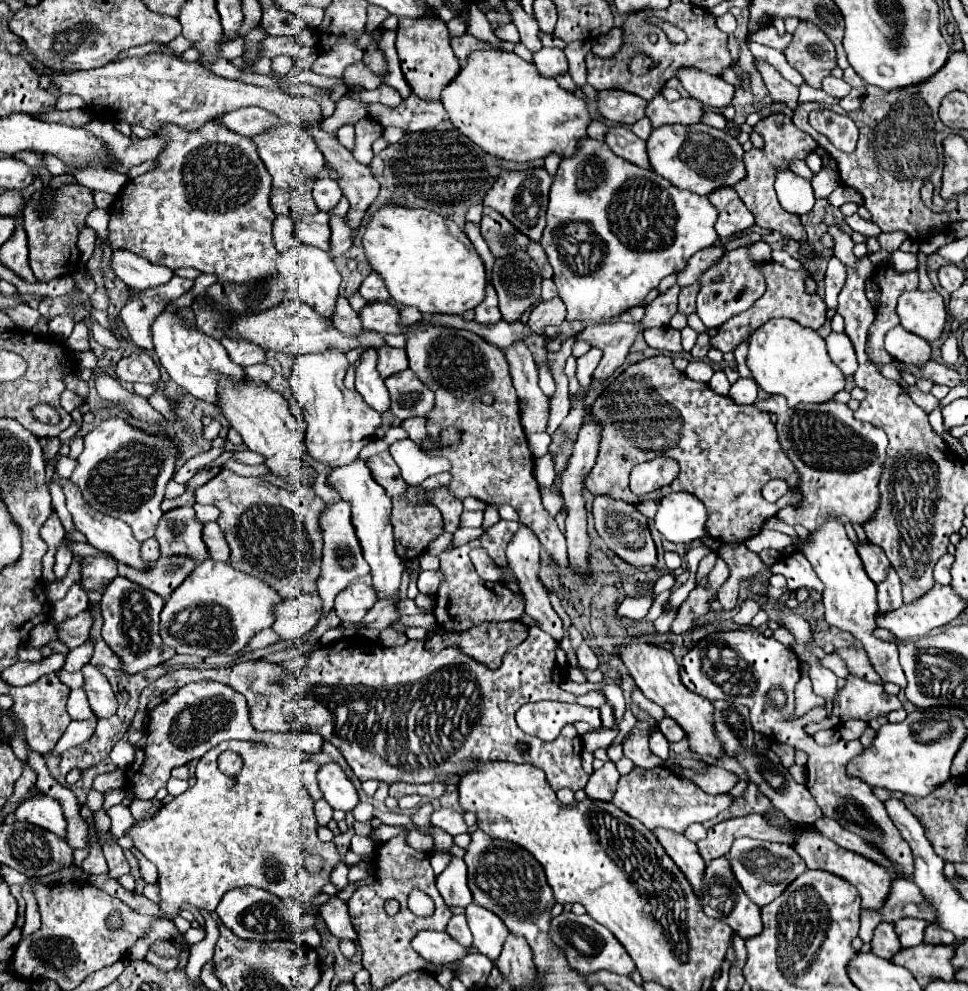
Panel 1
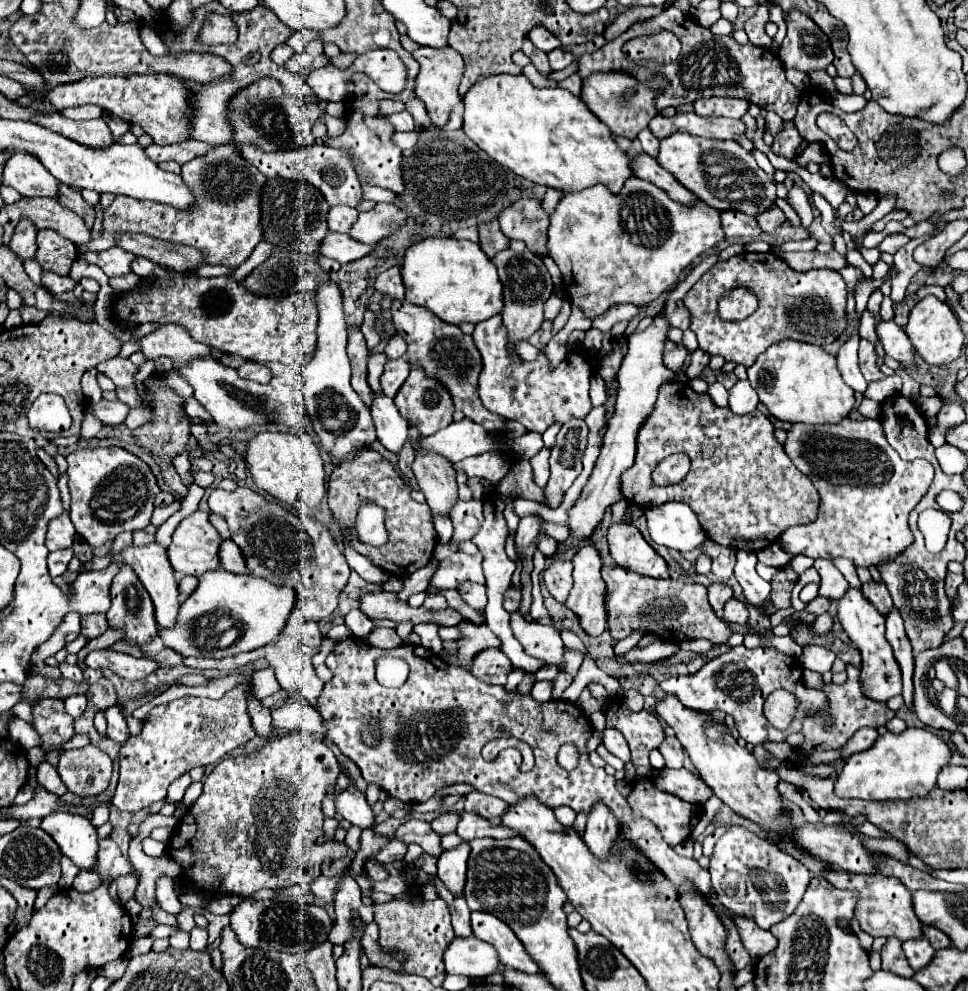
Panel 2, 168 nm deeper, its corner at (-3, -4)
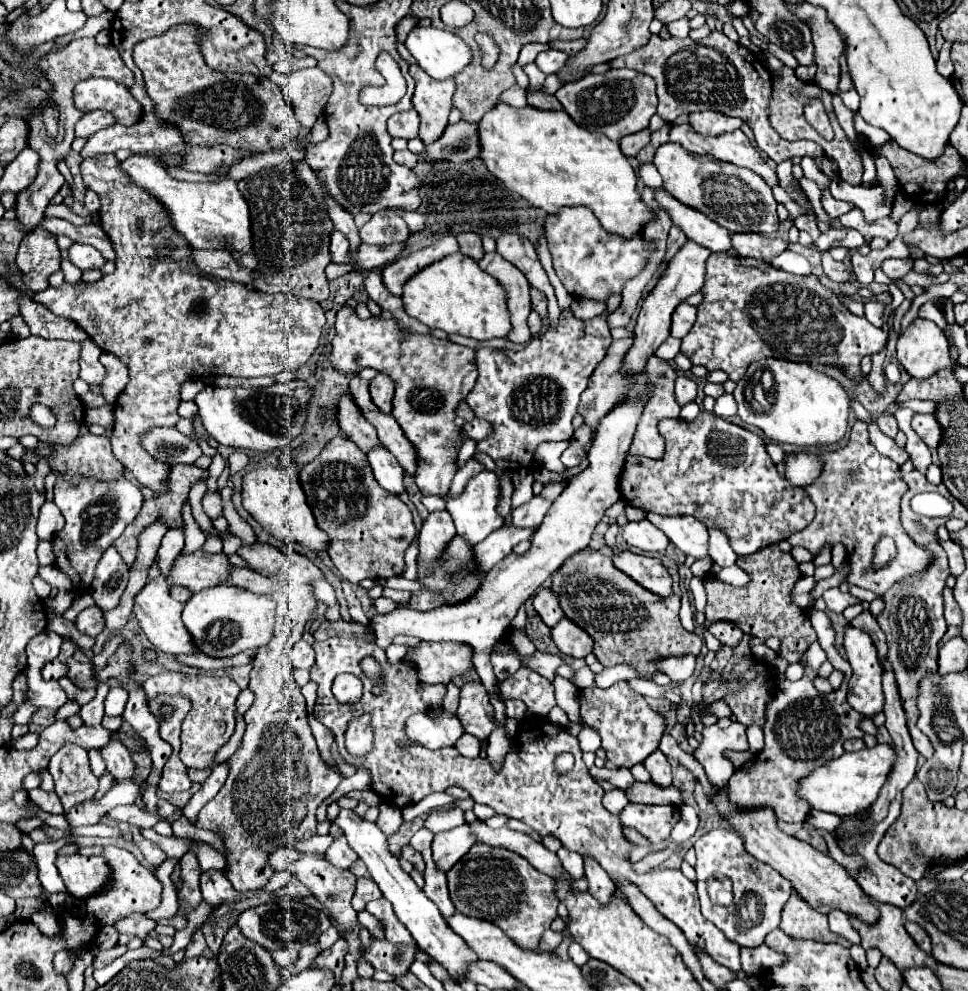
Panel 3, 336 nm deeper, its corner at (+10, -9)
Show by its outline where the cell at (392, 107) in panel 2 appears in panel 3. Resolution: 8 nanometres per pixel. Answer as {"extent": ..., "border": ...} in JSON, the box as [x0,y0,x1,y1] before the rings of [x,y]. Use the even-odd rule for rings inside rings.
{"extent":[387,109,419,141],"border":[[[415,109],[397,113],[387,121],[387,131],[391,137],[401,137],[409,141],[417,137],[417,129],[419,129],[419,115]]]}

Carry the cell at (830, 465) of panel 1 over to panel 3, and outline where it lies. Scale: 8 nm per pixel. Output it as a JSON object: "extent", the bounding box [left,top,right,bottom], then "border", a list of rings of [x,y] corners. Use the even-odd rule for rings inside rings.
{"extent":[787,421,933,595],"border":[[[857,421],[851,429],[851,441],[847,447],[835,453],[823,453],[825,467],[821,477],[805,487],[811,501],[817,507],[815,519],[801,531],[791,535],[787,541],[791,545],[807,547],[811,553],[819,555],[823,543],[843,543],[847,547],[849,577],[851,585],[871,589],[873,593],[885,595],[889,587],[901,579],[919,575],[933,563],[933,555],[917,545],[901,527],[901,497],[907,491],[907,483],[899,477],[899,465],[889,457],[881,455],[869,441],[869,427],[863,421]],[[881,535],[889,535],[897,543],[897,557],[885,569],[871,571],[871,559],[875,543]]]}

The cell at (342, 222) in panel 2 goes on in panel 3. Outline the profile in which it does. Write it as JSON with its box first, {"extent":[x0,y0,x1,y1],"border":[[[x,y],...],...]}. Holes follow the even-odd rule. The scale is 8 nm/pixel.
{"extent":[331,231,349,263],"border":[[[333,231],[331,235],[331,255],[333,263],[349,261],[349,241],[339,231]]]}

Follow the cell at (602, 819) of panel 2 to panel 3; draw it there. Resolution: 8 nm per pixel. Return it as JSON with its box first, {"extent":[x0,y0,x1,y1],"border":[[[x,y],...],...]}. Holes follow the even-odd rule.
{"extent":[585,857,617,903],"border":[[[585,857],[585,875],[589,881],[589,893],[601,903],[609,903],[609,899],[613,897],[613,893],[617,891],[615,883],[609,879],[609,875],[605,873],[605,869],[591,857]]]}

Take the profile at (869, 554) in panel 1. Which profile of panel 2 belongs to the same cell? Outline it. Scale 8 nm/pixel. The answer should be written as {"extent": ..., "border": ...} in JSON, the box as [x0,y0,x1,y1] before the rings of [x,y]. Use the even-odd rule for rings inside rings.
{"extent":[862,580,892,614],"border":[[[870,580],[870,582],[862,584],[862,592],[878,608],[878,612],[886,614],[892,608],[892,598],[890,598],[890,592],[886,590],[886,584],[884,582]]]}

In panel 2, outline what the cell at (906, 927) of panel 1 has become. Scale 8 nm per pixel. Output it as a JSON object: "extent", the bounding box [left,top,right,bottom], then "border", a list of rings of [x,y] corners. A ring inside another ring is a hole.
{"extent":[902,934,934,970],"border":[[[922,934],[922,938],[906,940],[902,944],[902,950],[904,950],[904,954],[906,954],[906,958],[914,970],[924,968],[926,962],[930,962],[930,958],[934,956],[934,948],[930,946],[930,942],[926,942],[924,934]]]}

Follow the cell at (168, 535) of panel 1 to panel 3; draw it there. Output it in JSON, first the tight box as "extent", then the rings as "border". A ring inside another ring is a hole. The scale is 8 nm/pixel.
{"extent":[167,549,231,593],"border":[[[201,549],[191,555],[179,555],[171,577],[167,579],[169,585],[183,585],[193,593],[217,587],[229,581],[231,563],[227,555],[207,555]]]}

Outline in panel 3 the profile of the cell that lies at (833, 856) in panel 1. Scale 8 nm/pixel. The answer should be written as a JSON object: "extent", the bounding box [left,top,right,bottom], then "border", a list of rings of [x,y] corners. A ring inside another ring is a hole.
{"extent":[851,905,937,971],"border":[[[879,905],[881,919],[875,925],[865,925],[859,919],[851,919],[853,927],[861,935],[863,949],[879,949],[899,971],[911,967],[929,967],[937,971],[937,961],[925,955],[903,927],[903,913],[893,905]]]}

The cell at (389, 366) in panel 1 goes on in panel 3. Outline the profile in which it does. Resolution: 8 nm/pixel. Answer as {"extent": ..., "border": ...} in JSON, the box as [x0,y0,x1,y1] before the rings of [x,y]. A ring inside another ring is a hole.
{"extent":[371,373,393,413],"border":[[[379,373],[373,381],[371,381],[371,397],[373,397],[373,403],[383,411],[383,413],[391,413],[393,409],[393,381],[389,379],[389,375],[385,373]]]}

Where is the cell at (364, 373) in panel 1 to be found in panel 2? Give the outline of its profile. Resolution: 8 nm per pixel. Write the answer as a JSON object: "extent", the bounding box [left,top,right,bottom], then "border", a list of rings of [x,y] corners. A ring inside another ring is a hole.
{"extent":[372,392,408,452],"border":[[[372,392],[372,418],[376,424],[378,442],[386,446],[390,452],[398,452],[408,438],[408,424],[400,416],[394,400],[388,398],[384,392]]]}

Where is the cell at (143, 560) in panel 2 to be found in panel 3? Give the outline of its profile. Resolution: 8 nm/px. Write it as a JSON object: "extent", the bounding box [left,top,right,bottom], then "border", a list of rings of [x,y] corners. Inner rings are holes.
{"extent":[135,575,199,655],"border":[[[159,575],[157,579],[153,579],[149,585],[145,585],[137,595],[135,595],[135,615],[139,619],[141,629],[145,631],[147,639],[151,641],[151,645],[163,653],[169,655],[189,655],[189,653],[199,653],[199,649],[195,647],[189,631],[183,627],[181,621],[181,611],[183,611],[183,603],[175,601],[169,595],[169,585],[167,581]]]}

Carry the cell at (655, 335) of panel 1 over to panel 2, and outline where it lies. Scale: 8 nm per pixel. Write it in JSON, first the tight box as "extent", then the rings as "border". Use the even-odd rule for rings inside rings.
{"extent":[666,340,688,372],"border":[[[666,340],[666,366],[670,370],[674,370],[674,372],[680,370],[684,360],[686,360],[686,356],[688,356],[688,350],[682,344]]]}

